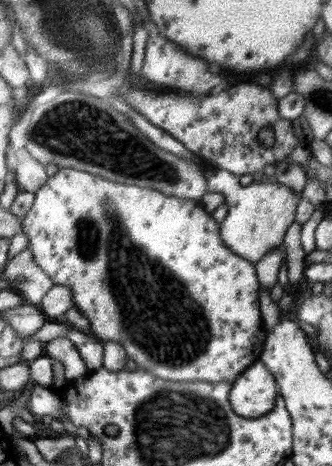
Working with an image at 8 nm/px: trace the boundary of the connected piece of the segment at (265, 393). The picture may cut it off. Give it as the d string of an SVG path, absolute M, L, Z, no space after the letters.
M260 361L247 367L232 384L229 402L236 415L253 419L275 408L280 395L278 385Z

